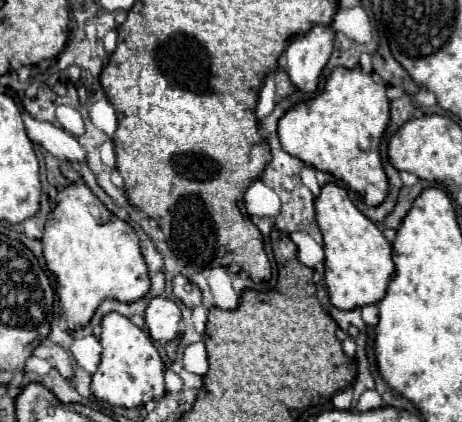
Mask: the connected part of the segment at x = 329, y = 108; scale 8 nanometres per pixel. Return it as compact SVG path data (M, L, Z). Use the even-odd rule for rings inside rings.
M335 68L325 82L323 94L297 104L279 120L279 140L291 156L343 180L347 188L361 194L367 206L379 206L389 194L379 150L389 124L389 98L385 92L385 84L377 84L359 68Z

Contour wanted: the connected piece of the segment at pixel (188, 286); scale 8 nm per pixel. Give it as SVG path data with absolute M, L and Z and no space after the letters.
M181 274L173 280L173 294L175 294L187 308L203 306L201 290L197 288L197 284L193 284L189 278L185 278L185 276L181 276Z

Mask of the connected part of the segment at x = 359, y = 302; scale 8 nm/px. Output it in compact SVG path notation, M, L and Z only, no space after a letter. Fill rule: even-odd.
M337 184L321 188L321 196L315 200L315 212L325 240L325 282L331 304L339 310L355 310L383 300L395 276L391 244L383 232L355 208L347 190Z

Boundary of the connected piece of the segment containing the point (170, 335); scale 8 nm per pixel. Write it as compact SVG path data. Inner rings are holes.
M153 298L145 312L145 324L155 342L167 344L169 340L175 340L179 336L179 322L181 322L181 310L177 304L169 298Z

